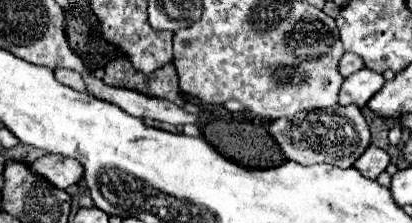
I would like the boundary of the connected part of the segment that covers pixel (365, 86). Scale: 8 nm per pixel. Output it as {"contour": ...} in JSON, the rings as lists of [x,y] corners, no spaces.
{"contour":[[[363,68],[353,76],[345,78],[345,84],[341,88],[341,104],[357,104],[359,108],[363,108],[369,98],[383,88],[383,84],[385,78],[379,72]]]}

